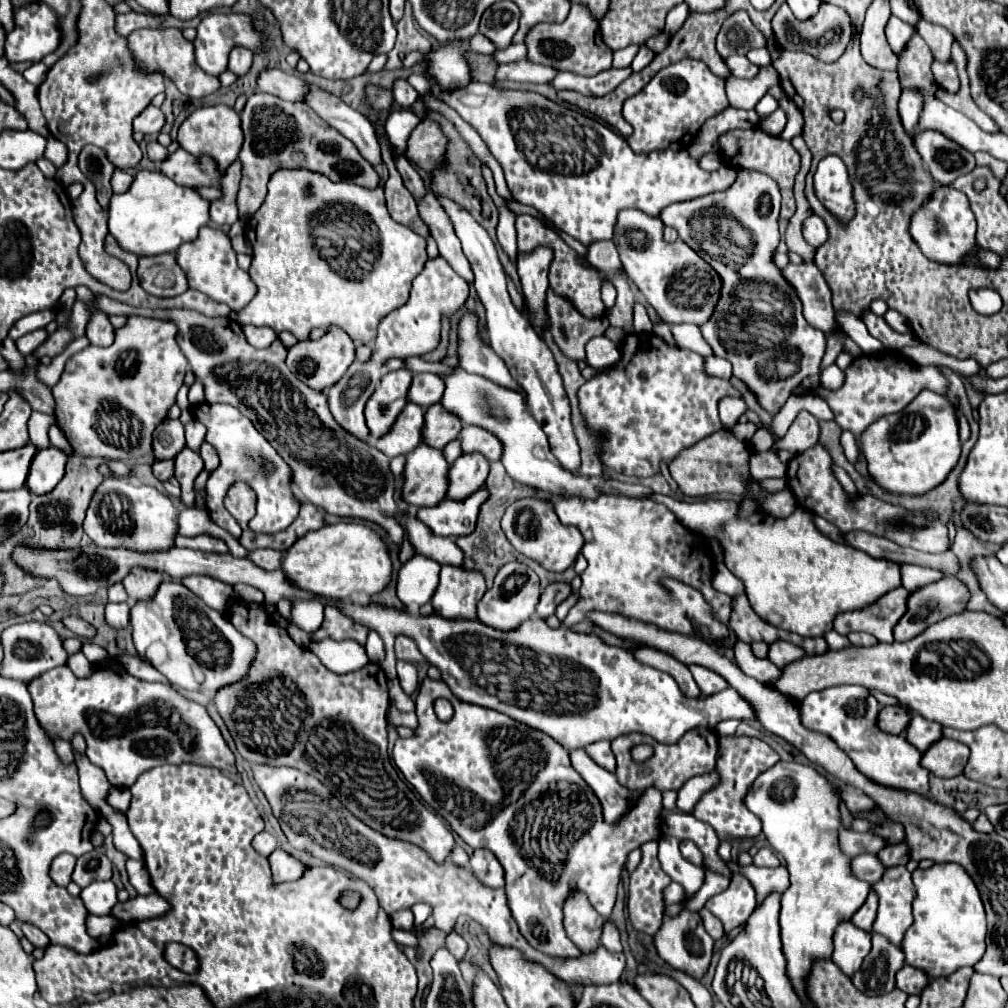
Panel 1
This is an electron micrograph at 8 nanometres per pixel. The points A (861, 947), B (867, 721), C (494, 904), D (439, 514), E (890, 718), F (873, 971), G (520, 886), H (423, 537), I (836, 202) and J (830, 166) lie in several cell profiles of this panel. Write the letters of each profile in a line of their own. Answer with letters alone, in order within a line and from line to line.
A
B
C
D
E
F
G
H
I J

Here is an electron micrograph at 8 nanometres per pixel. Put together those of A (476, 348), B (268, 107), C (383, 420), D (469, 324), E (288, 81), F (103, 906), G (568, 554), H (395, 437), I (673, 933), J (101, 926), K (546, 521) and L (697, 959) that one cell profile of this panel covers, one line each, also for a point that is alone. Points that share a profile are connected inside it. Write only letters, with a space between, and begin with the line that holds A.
A D
B
C
E
F
G K
H
I L
J

